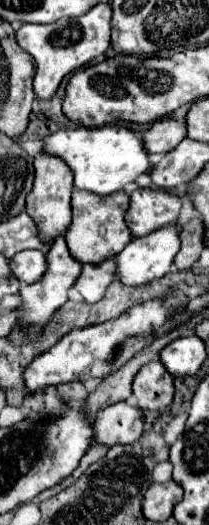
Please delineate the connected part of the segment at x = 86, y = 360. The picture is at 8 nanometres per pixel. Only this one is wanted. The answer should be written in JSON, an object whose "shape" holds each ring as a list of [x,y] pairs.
{"shape":[[[154,298],[154,300],[128,308],[122,316],[118,316],[114,320],[68,332],[56,346],[52,346],[48,352],[40,354],[26,368],[26,372],[24,372],[26,388],[30,392],[36,392],[50,384],[62,384],[62,382],[72,382],[72,380],[80,380],[80,382],[102,380],[104,376],[108,376],[112,356],[116,356],[120,344],[124,344],[124,338],[130,338],[130,336],[148,338],[148,336],[152,336],[152,332],[156,328],[164,326],[164,322],[170,316],[170,310],[166,310],[162,306],[162,302],[164,302],[162,298]]]}

